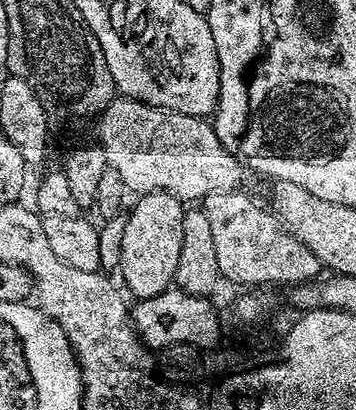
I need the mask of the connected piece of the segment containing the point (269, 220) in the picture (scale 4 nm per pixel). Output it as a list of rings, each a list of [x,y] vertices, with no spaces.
[[[244,190],[231,192],[212,192],[204,197],[202,207],[206,219],[210,221],[210,230],[214,233],[214,246],[218,250],[218,270],[225,281],[233,280],[236,284],[288,284],[295,286],[321,275],[322,265],[314,254],[290,231],[275,212],[264,208],[256,200],[251,200]]]

